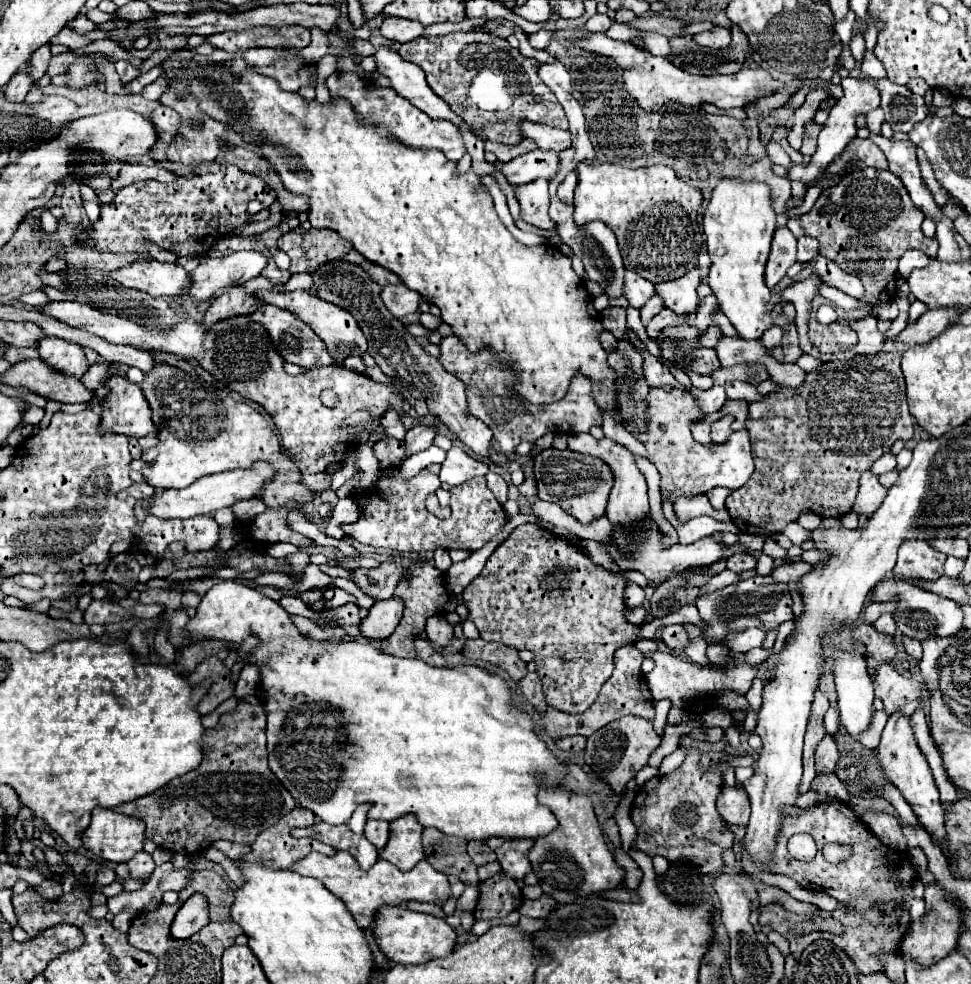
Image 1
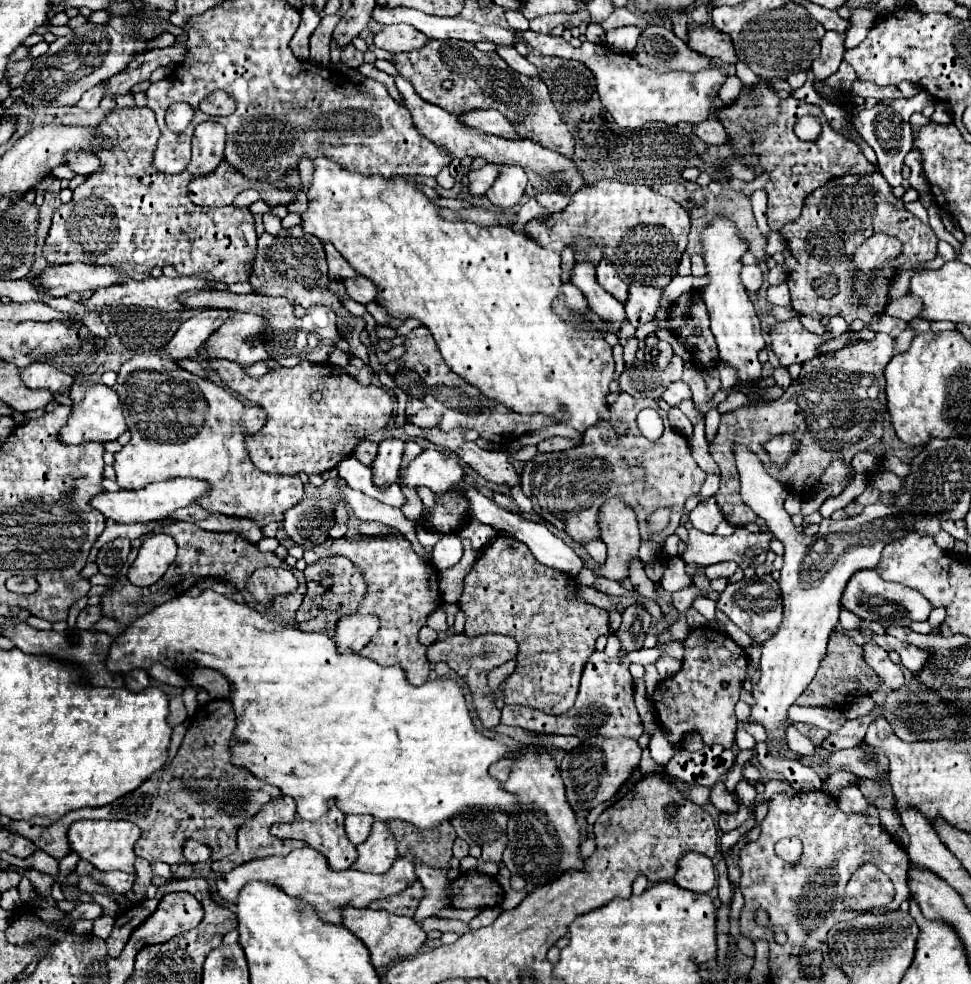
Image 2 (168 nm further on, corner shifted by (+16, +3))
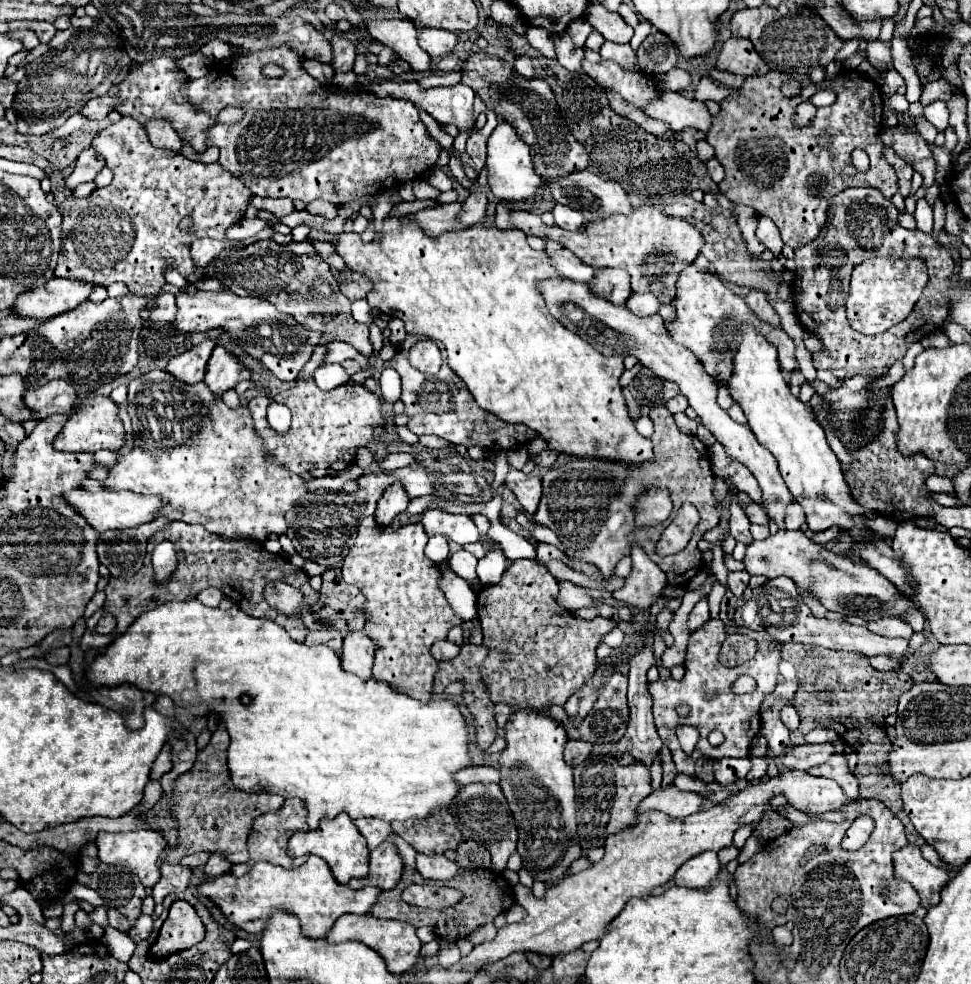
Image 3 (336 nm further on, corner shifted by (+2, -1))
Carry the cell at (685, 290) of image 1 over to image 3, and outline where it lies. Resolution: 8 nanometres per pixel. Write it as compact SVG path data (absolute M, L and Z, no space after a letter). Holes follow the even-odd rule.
M632 293L630 299L626 301L626 307L634 313L634 315L640 315L640 317L646 317L646 315L656 315L658 309L660 309L660 301L656 299L656 295L652 293Z

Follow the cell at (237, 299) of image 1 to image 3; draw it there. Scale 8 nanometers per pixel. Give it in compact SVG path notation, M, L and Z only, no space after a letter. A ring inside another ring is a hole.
M204 339L202 343L188 349L186 353L170 359L170 363L166 365L166 371L184 383L198 383L204 379L206 363L214 347L216 347L216 339Z

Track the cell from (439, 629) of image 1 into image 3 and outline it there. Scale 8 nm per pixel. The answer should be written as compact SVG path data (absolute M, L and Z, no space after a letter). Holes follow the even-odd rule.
M442 639L438 643L432 645L430 653L438 659L438 661L446 661L446 659L454 659L458 653L460 653L460 645L448 641L448 639Z

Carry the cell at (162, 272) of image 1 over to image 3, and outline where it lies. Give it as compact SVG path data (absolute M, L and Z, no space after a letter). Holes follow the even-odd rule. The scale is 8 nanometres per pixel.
M52 277L42 287L22 293L14 301L14 311L22 317L52 319L64 311L74 309L84 299L88 299L94 287L96 287L94 283Z

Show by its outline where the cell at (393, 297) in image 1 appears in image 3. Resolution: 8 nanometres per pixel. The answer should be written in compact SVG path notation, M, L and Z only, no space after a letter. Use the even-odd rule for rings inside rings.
M344 271L344 277L346 277L346 283L344 283L344 285L340 283L342 293L344 293L350 301L366 299L366 295L368 295L370 289L372 289L372 281L370 281L366 275L354 273L354 271Z

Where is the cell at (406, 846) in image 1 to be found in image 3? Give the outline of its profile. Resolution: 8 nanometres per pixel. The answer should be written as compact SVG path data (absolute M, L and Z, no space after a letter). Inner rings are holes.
M384 841L370 853L370 873L364 879L352 879L350 887L360 889L364 885L376 885L384 891L394 889L404 871L404 863L394 843Z

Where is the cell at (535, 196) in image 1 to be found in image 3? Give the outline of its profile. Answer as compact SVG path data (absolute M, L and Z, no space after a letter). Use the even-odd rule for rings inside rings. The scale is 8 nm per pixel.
M500 121L498 127L492 131L492 135L488 139L486 167L488 167L488 185L490 185L492 193L494 193L496 199L500 199L504 203L526 201L542 185L542 177L538 177L538 173L532 167L528 145L518 139L514 127L506 121Z

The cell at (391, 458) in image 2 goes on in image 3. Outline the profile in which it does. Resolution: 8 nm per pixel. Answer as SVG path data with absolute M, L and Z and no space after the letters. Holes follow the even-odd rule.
M402 483L390 485L390 487L384 491L382 499L378 501L378 507L376 507L376 513L374 513L374 519L376 519L378 527L390 525L392 519L394 519L398 513L406 511L408 501L410 501L410 499L408 499L406 491L402 489Z

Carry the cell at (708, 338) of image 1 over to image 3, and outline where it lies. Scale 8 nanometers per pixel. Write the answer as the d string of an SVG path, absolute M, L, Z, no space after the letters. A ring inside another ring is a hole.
M644 367L628 385L628 389L632 391L634 399L642 405L664 405L666 401L670 401L672 397L678 395L678 385L658 379L658 375L650 373L648 367Z

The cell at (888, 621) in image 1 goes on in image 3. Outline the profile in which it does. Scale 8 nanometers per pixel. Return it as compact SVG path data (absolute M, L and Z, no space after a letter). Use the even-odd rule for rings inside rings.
M872 657L870 665L876 671L896 671L902 667L902 663L898 659L892 659L892 657Z

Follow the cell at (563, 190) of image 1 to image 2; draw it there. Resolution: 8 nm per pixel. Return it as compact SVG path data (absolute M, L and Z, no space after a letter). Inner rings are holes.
M540 193L536 195L536 201L548 211L548 213L560 213L568 207L570 197L562 195L562 193Z

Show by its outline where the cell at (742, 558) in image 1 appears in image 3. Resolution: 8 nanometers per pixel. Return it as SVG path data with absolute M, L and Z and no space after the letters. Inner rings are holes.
M730 571L726 585L728 585L728 589L730 589L736 597L740 597L740 595L744 593L746 585L748 585L748 579L750 579L748 571Z

